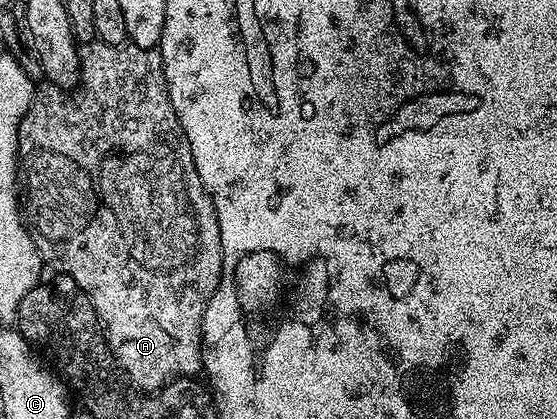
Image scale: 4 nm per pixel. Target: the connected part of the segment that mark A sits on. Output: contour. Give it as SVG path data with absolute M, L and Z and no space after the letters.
M97 39L91 40L89 44L79 45L78 51L80 78L75 91L55 86L44 86L41 92L39 89L33 95L18 126L16 154L22 219L41 261L45 265L53 264L57 273L67 274L83 292L88 293L103 332L108 337L104 352L108 352L108 368L112 368L112 378L123 381L126 389L132 388L151 394L163 389L168 381L177 377L195 377L201 371L200 327L208 299L220 285L220 267L224 265L216 208L212 204L212 195L202 186L202 178L198 178L188 139L184 137L182 126L174 114L159 51L135 46L110 46Z

